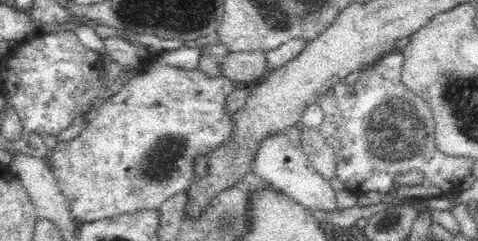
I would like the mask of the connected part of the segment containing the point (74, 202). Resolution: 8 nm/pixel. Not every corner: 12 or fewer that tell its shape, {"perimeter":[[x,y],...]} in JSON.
{"perimeter":[[156,60],[47,157],[80,223],[159,209],[231,79]]}

